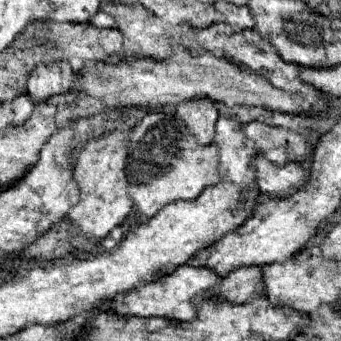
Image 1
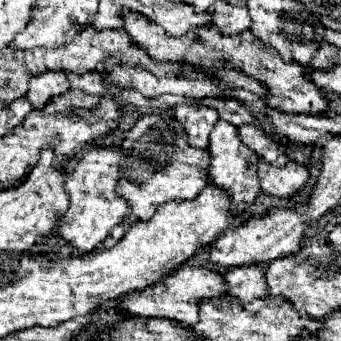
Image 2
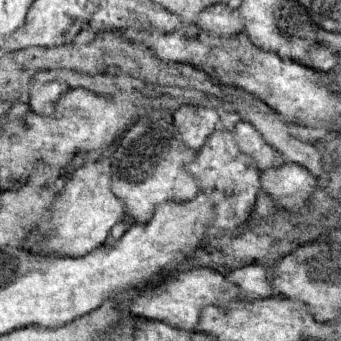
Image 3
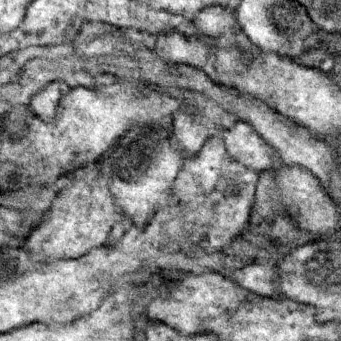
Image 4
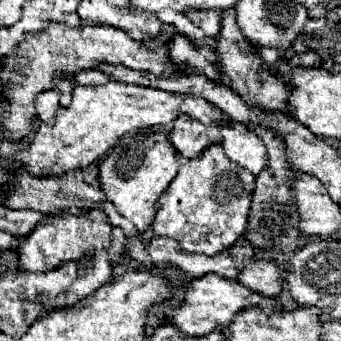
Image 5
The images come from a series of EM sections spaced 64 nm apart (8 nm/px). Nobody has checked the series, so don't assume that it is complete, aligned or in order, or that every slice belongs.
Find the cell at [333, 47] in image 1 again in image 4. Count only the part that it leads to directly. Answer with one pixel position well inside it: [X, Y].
[312, 57]

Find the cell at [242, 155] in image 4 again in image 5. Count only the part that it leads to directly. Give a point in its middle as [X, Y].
[248, 150]

